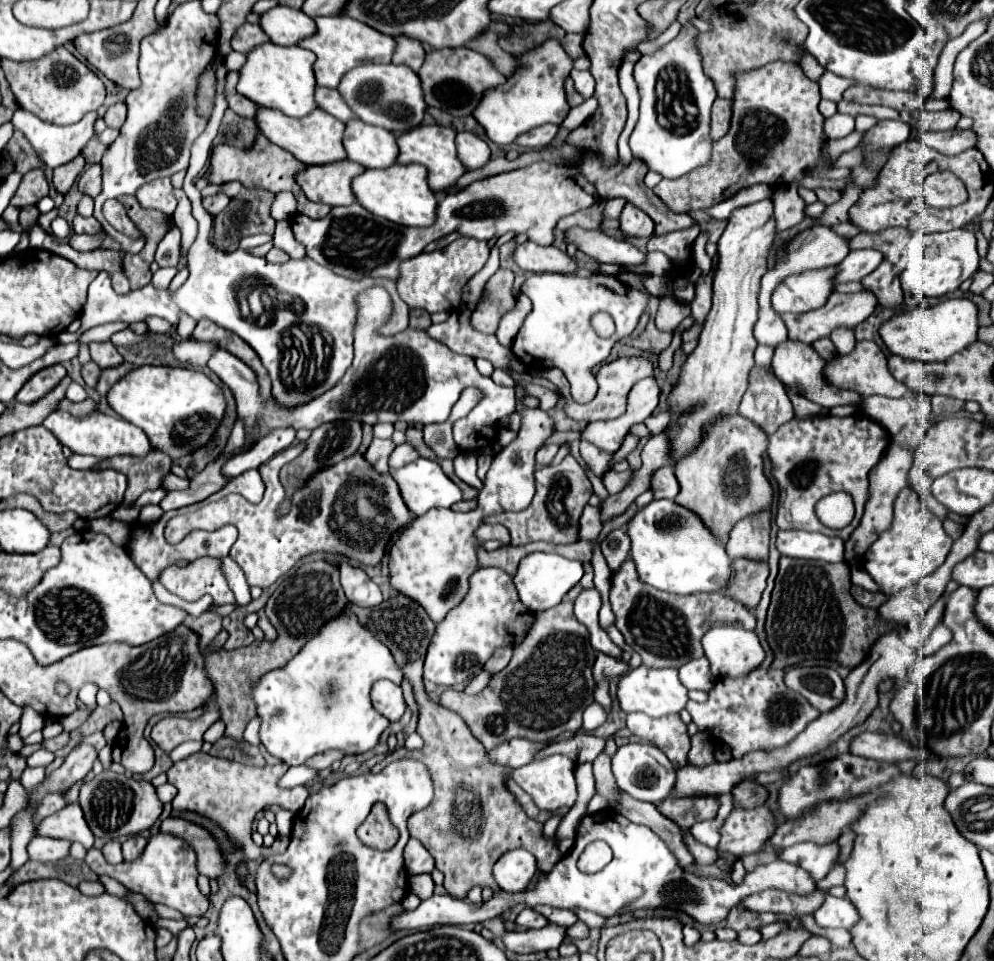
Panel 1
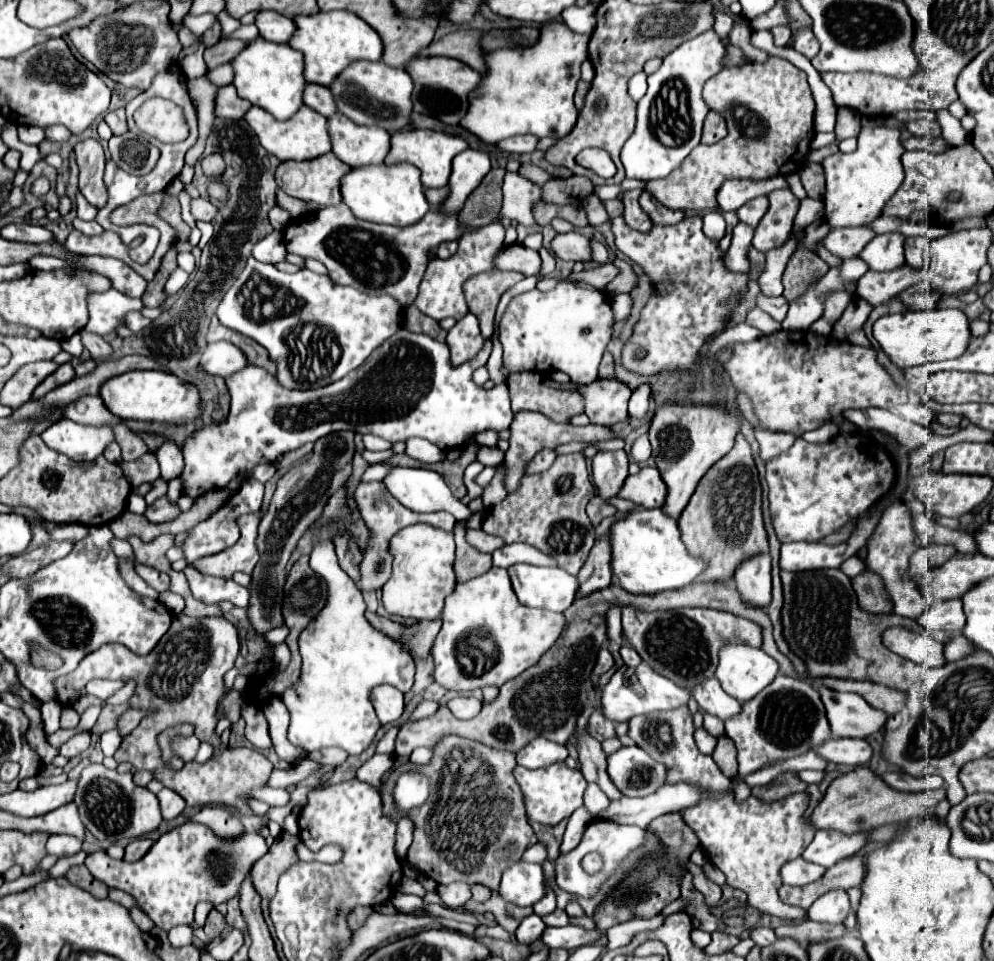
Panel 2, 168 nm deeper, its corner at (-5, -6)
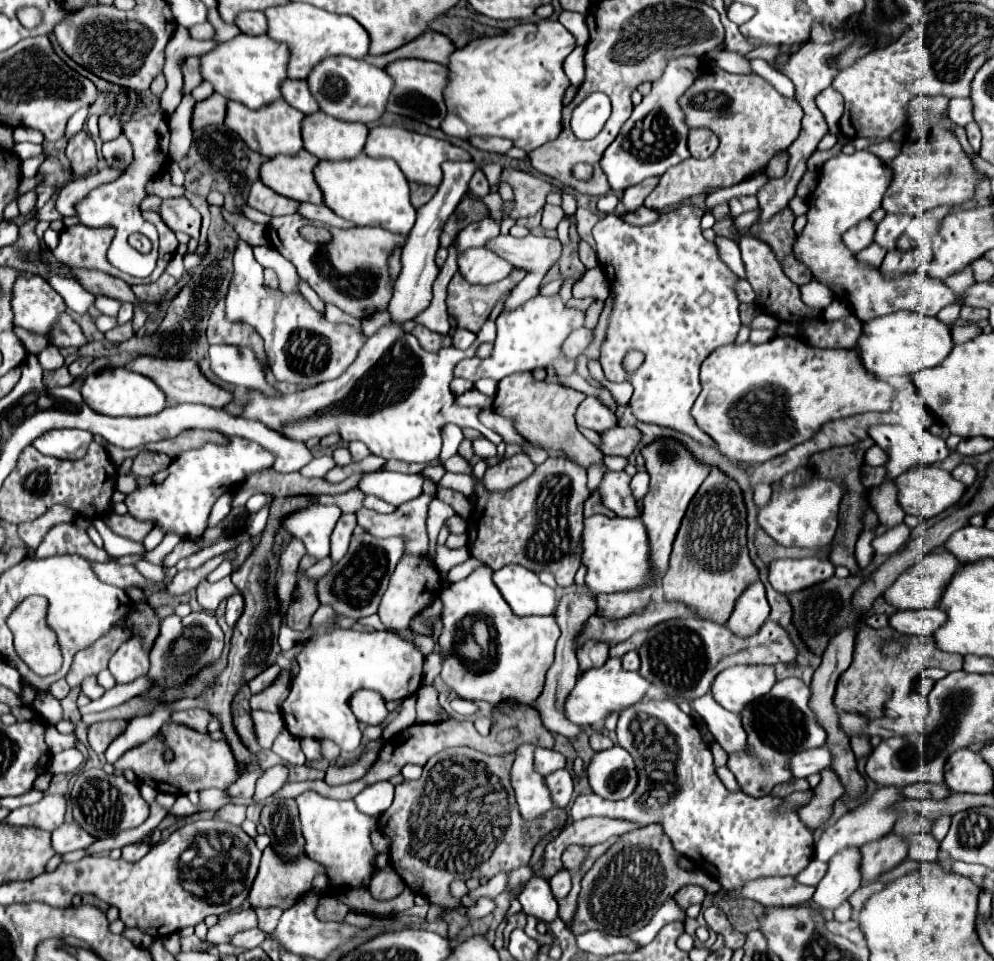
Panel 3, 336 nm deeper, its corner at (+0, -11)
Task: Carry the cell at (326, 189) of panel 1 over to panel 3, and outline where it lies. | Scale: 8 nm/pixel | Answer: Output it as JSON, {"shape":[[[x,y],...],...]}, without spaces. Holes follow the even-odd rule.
{"shape":[[[300,150],[296,152],[294,156],[274,156],[270,160],[266,160],[262,166],[260,166],[260,180],[272,188],[276,194],[280,196],[286,196],[286,198],[292,198],[292,200],[298,200],[298,202],[310,202],[310,204],[322,204],[322,192],[318,188],[318,184],[314,182],[314,166],[318,164],[316,156],[312,156],[310,152],[306,150]]]}

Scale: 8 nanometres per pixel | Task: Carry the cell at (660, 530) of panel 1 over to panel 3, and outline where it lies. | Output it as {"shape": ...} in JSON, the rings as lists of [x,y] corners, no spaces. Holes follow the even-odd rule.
{"shape":[[[602,514],[584,520],[582,564],[586,566],[586,586],[594,594],[612,594],[650,586],[650,546],[640,518],[608,518]]]}

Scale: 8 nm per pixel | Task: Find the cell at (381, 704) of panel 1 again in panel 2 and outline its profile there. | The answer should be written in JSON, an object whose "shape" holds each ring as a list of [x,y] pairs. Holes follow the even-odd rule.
{"shape":[[[379,685],[371,691],[371,701],[373,707],[377,711],[379,721],[385,723],[393,723],[403,715],[403,693],[391,685]]]}

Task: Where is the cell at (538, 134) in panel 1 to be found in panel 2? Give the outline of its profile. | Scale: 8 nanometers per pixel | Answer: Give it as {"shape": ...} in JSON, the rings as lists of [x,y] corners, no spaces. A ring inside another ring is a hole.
{"shape":[[[517,135],[517,137],[503,139],[501,143],[497,143],[497,147],[507,153],[521,155],[521,153],[533,153],[537,149],[537,143],[539,143],[539,137],[535,135]]]}

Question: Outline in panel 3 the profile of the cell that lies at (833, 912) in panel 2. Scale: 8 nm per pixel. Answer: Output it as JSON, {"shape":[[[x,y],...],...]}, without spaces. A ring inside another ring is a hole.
{"shape":[[[842,848],[832,860],[828,860],[828,872],[816,886],[814,902],[822,910],[836,910],[862,882],[860,876],[860,848]]]}

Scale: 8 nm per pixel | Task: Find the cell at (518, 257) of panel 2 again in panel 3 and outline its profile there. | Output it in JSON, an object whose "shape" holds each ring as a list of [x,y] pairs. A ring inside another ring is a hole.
{"shape":[[[468,248],[458,254],[458,272],[470,284],[492,284],[508,276],[512,266],[486,248]]]}

